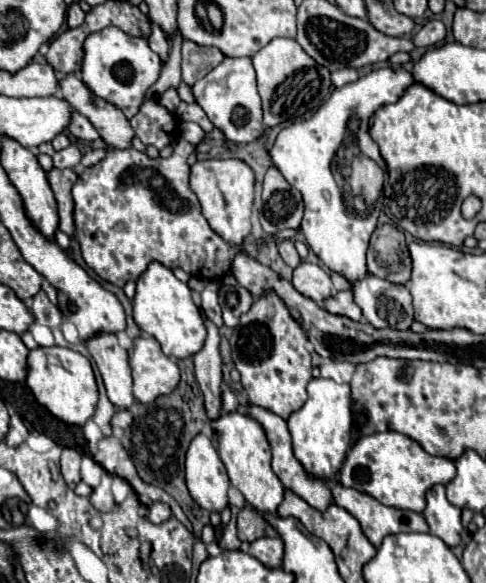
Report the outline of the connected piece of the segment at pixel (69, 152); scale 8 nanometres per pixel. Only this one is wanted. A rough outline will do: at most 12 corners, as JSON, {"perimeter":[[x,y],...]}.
{"perimeter":[[75,145],[53,155],[57,169],[75,167],[81,161],[81,151]]}

